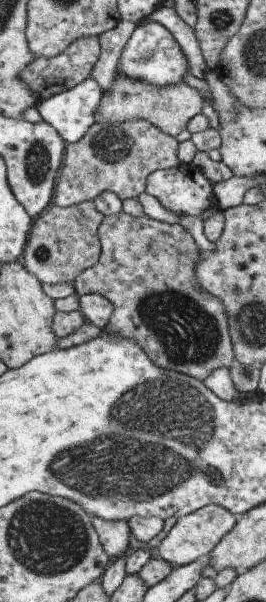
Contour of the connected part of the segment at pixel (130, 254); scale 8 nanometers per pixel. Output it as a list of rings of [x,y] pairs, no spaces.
[[[120,211],[102,218],[97,236],[101,245],[98,261],[82,270],[72,284],[74,293],[78,295],[98,294],[112,304],[111,316],[102,329],[120,338],[131,338],[154,365],[201,382],[213,369],[230,369],[234,365],[227,312],[216,297],[201,288],[195,278],[193,271],[200,253],[188,231],[180,224],[156,221],[144,214],[131,216]]]

